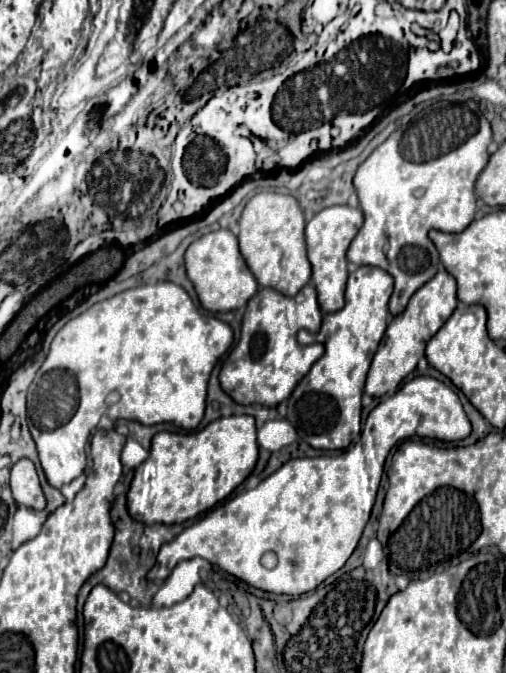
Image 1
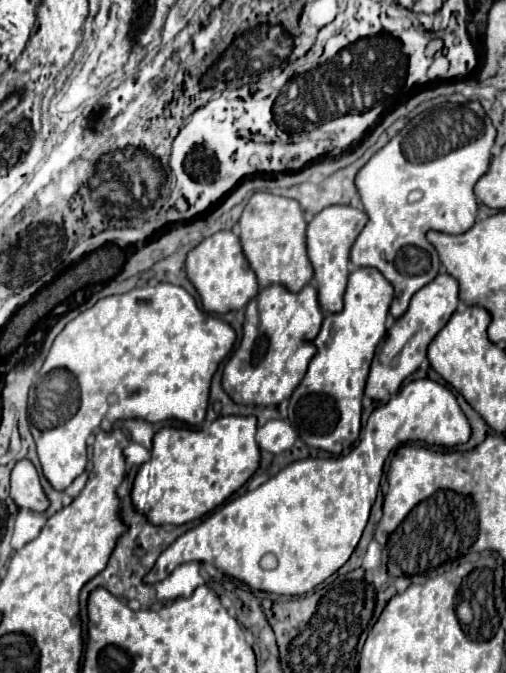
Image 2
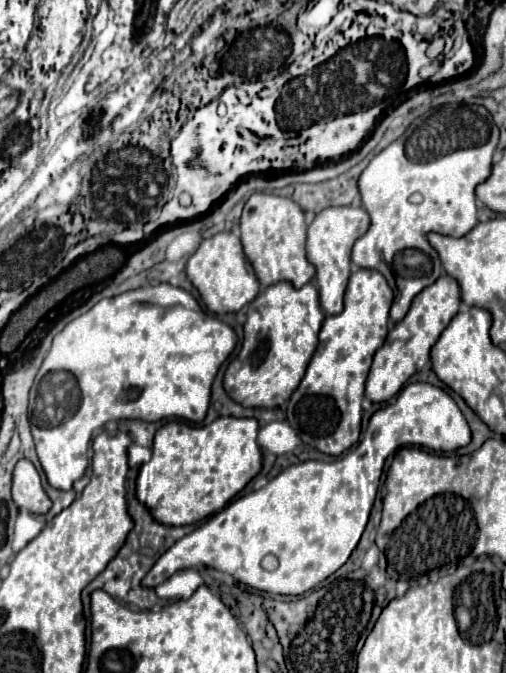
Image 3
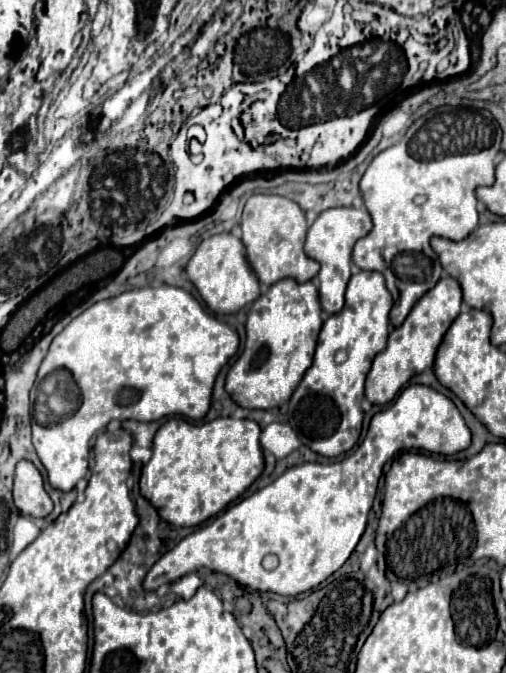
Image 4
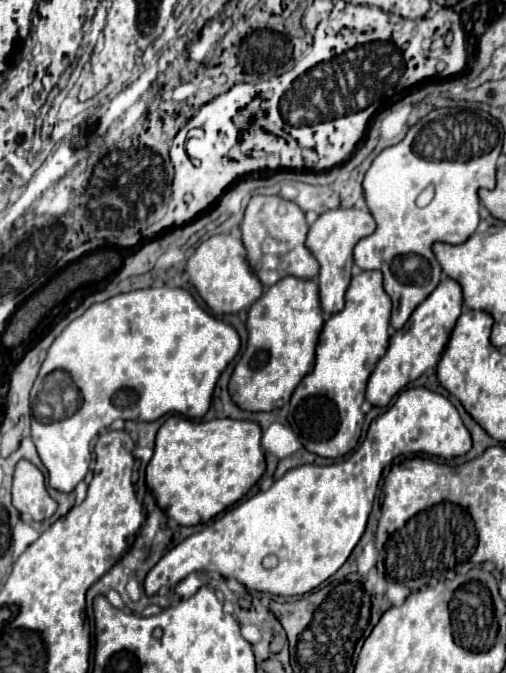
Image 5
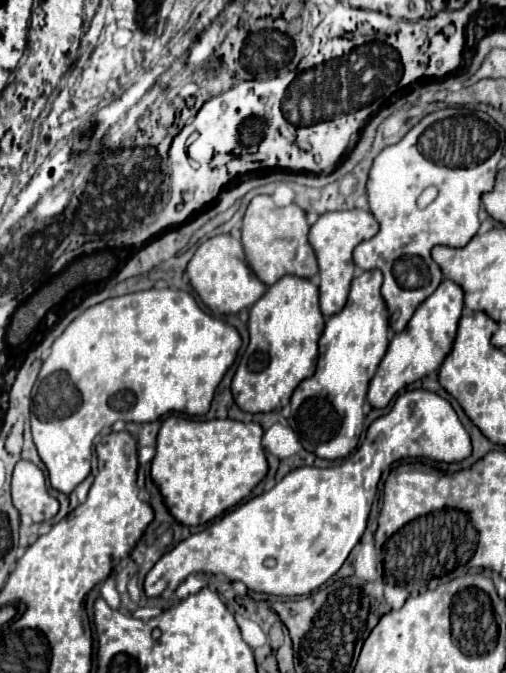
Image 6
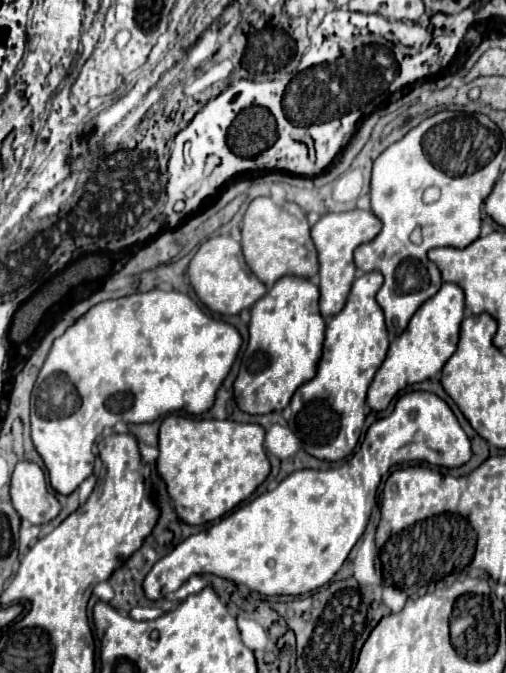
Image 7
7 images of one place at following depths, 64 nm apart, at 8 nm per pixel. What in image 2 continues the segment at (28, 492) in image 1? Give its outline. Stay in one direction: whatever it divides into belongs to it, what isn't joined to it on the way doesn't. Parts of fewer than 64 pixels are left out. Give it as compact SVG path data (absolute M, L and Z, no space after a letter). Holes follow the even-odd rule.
M20 460L12 468L12 500L20 508L30 508L34 512L44 512L48 508L48 498L40 486L38 472L30 460Z

